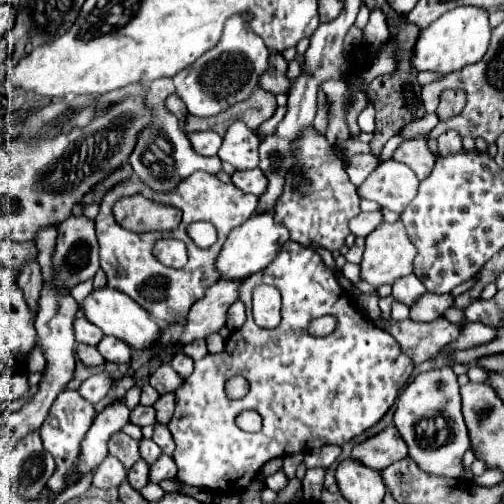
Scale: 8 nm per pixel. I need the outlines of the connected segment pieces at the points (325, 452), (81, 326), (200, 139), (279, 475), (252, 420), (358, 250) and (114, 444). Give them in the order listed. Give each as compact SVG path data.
M324 446L320 450L314 450L312 454L306 454L304 460L306 460L306 466L308 468L316 468L316 466L330 468L340 454L342 454L342 448L340 446Z
M76 318L74 320L74 334L76 334L76 342L80 344L90 344L96 346L102 340L102 330L98 326L94 326L92 322L88 322L86 318Z
M190 132L188 134L194 150L204 156L216 156L222 144L222 138L216 132Z
M280 470L280 472L276 472L276 474L272 474L272 476L268 476L266 480L266 486L270 488L270 490L274 490L274 492L278 492L278 490L282 490L284 486L286 486L286 482L288 482L288 478L286 478L286 474Z
M244 410L237 416L236 424L246 432L258 432L262 428L262 418L254 410Z
M356 238L354 246L346 254L346 260L354 262L354 264L360 264L362 262L362 254L364 254L364 238Z
M116 432L116 434L110 438L110 442L108 442L108 452L110 452L114 458L118 458L118 460L124 464L124 468L130 468L130 466L140 458L140 454L138 454L138 440L130 438L130 436L124 434L124 432Z

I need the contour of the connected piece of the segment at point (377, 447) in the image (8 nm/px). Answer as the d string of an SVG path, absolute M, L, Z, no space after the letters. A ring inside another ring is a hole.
M388 426L386 430L368 438L366 442L358 444L352 450L352 458L372 470L382 470L384 466L400 458L406 458L406 454L408 454L408 446L402 440L396 426Z

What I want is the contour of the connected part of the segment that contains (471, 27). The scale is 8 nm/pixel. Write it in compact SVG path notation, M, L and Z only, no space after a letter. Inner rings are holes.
M460 6L456 10L446 12L440 16L432 26L420 32L416 42L416 54L412 56L412 64L416 70L434 70L440 74L450 74L460 70L466 64L478 62L482 54L486 54L490 44L490 24L488 24L488 10L480 6Z

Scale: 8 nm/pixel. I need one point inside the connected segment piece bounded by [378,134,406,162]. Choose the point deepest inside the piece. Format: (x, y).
(389, 148)

